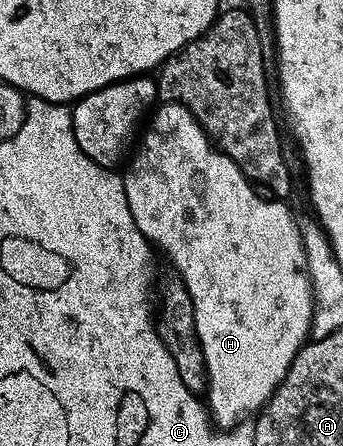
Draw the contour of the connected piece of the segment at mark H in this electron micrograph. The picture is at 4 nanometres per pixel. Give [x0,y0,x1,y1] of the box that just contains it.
[122,102,315,430]

